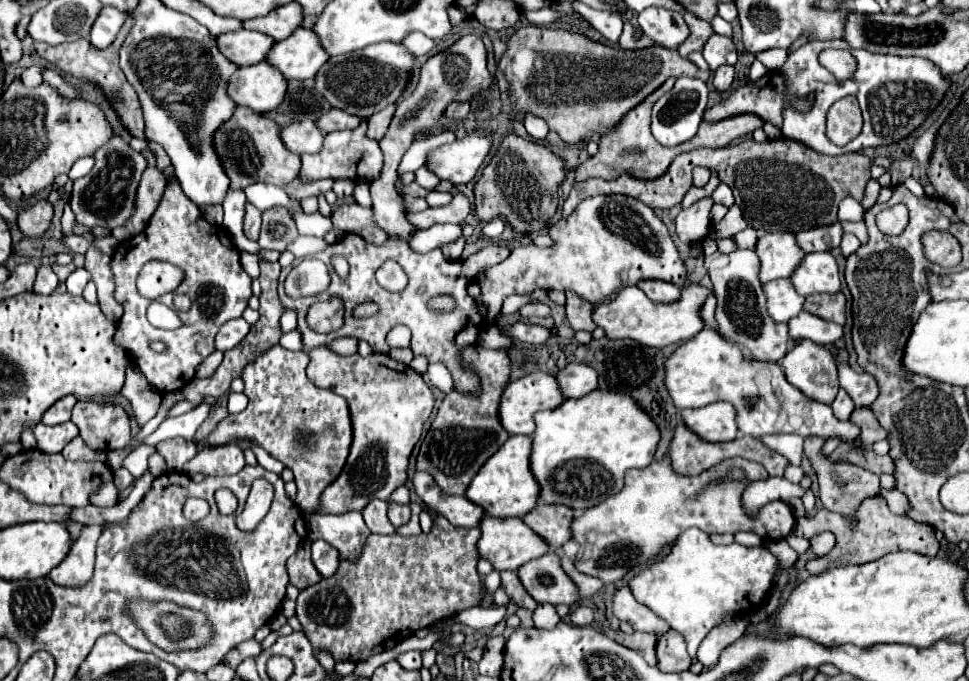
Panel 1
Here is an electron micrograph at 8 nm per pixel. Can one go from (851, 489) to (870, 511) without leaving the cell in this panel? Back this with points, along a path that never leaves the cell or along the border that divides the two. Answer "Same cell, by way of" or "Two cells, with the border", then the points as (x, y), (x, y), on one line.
Two cells, with the border (823, 509), (844, 516), (850, 521), (850, 527), (855, 529), (858, 524), (858, 509), (860, 509), (861, 504), (867, 498), (880, 495)

